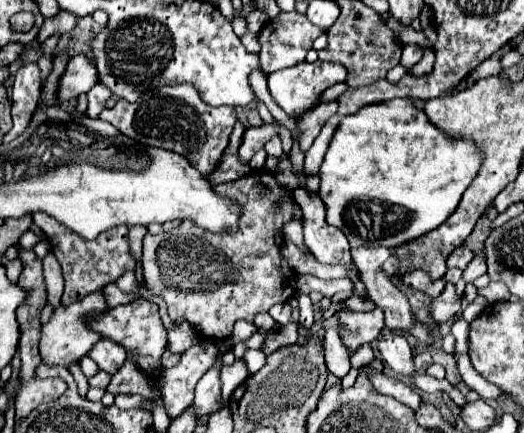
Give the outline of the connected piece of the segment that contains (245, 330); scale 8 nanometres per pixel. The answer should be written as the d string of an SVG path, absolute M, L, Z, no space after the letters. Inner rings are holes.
M238 320L234 325L233 333L231 335L231 340L233 341L230 342L232 344L236 344L239 341L247 340L257 331L258 328L254 325L254 323L249 323L245 320Z

